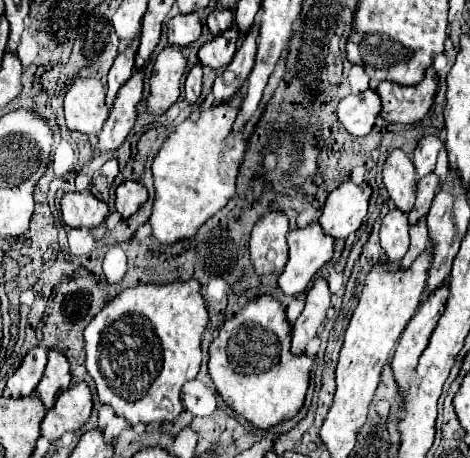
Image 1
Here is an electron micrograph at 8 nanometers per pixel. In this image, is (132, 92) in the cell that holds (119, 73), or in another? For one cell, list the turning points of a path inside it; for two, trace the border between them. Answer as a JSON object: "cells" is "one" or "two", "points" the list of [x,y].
{"cells":"two","points":[[109,107],[112,107],[120,88],[131,79],[132,72],[135,69]]}

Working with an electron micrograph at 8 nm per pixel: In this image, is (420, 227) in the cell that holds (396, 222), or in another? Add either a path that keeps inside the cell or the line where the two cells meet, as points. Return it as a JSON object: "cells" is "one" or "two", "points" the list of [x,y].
{"cells":"two","points":[[397,265],[402,261],[402,258],[406,255],[406,252],[408,251],[410,243],[409,229],[411,228],[411,225]]}

